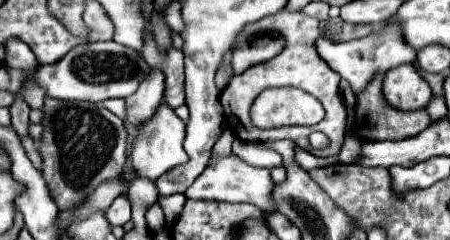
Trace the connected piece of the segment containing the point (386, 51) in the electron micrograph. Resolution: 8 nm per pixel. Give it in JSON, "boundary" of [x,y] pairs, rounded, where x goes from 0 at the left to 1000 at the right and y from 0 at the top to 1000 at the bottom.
{"boundary":[[[878,67],[860,75],[851,100],[842,100],[820,150],[798,158],[798,167],[776,167],[776,175],[736,175],[722,158],[709,158],[704,175],[704,208],[709,225],[722,242],[722,258],[749,292],[749,308],[758,308],[758,325],[767,325],[784,383],[798,392],[824,333],[824,317],[833,300],[860,300],[887,267],[904,267],[904,258],[922,258],[922,208],[896,167],[887,92],[878,83]]]}

